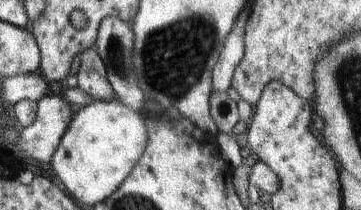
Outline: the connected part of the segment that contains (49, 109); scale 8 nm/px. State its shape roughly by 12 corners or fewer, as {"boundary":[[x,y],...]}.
{"boundary":[[62,95],[37,102],[36,119],[18,144],[49,163],[70,122]]}

